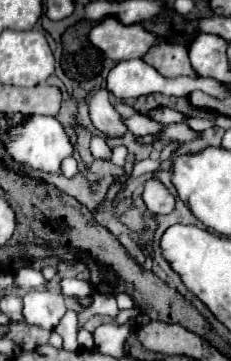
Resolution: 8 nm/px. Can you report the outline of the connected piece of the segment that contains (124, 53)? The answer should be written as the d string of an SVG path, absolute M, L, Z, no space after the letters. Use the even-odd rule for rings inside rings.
M105 18L101 24L93 26L89 40L107 58L119 62L141 58L141 54L149 50L149 42L157 42L157 36L149 34L141 24L125 26L117 18Z

